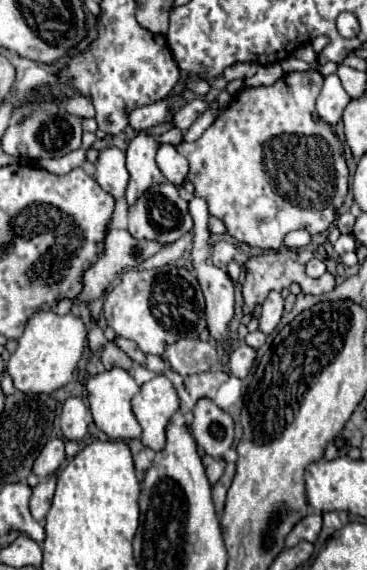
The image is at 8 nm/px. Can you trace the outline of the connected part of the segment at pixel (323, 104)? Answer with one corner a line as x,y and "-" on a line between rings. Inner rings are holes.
329,74
325,76
325,84
317,98
317,116
329,126
335,126
341,120
341,114
345,110
345,104
349,104
349,100
351,96
341,86
339,76

